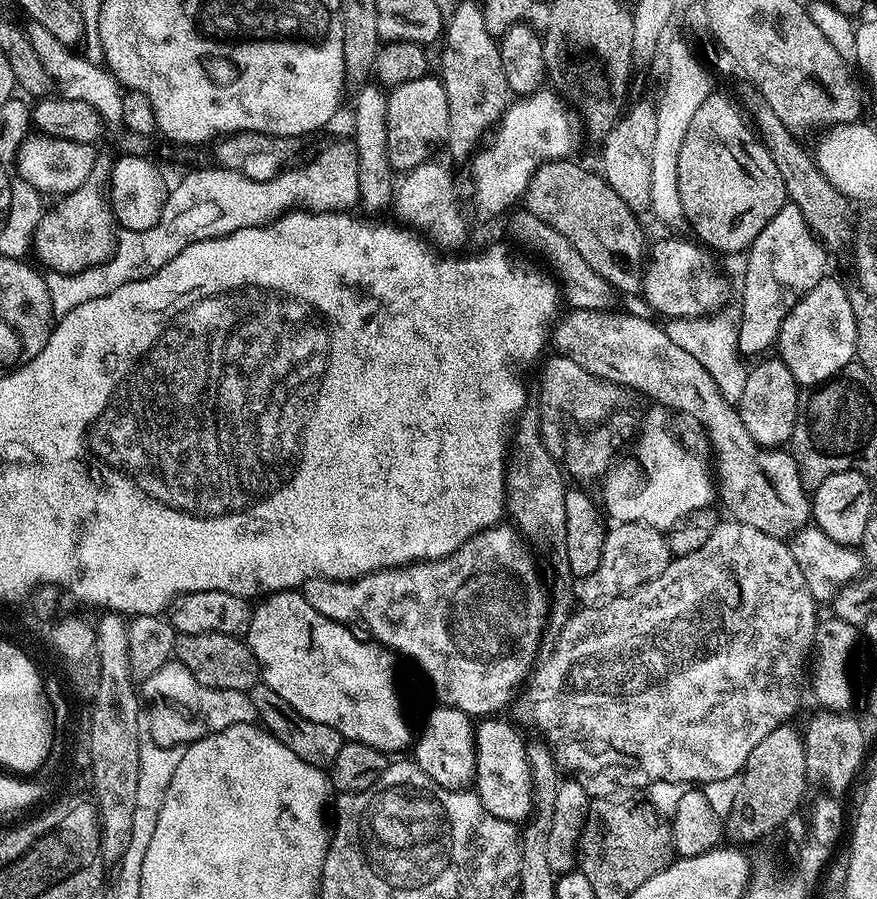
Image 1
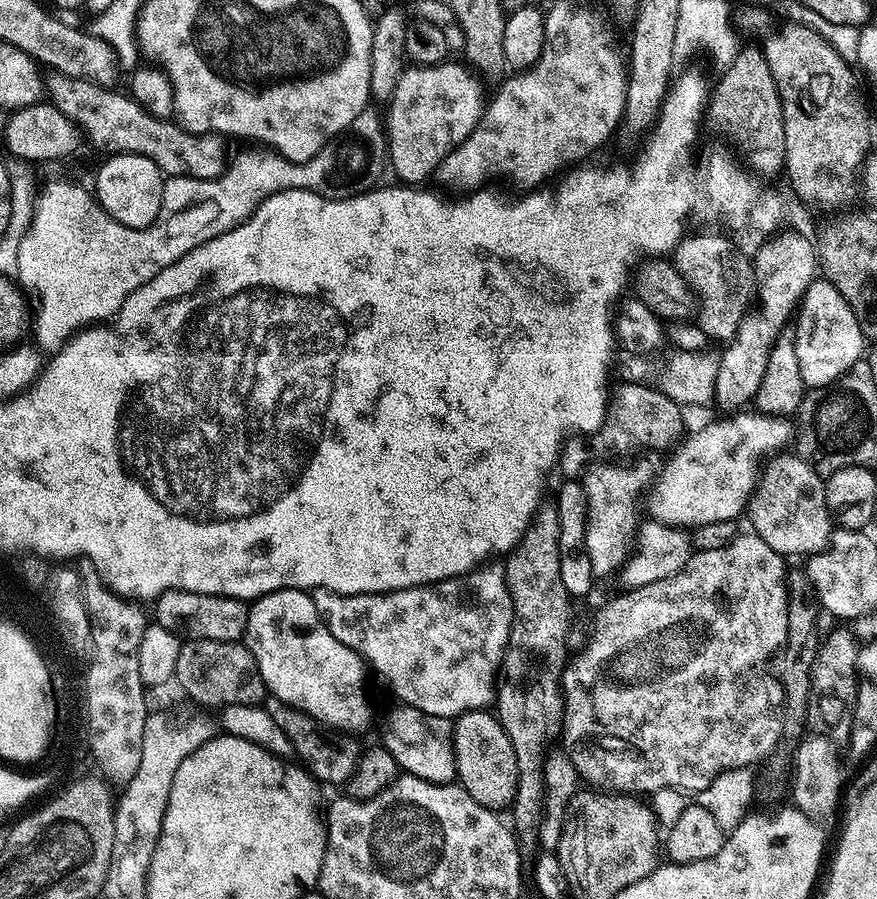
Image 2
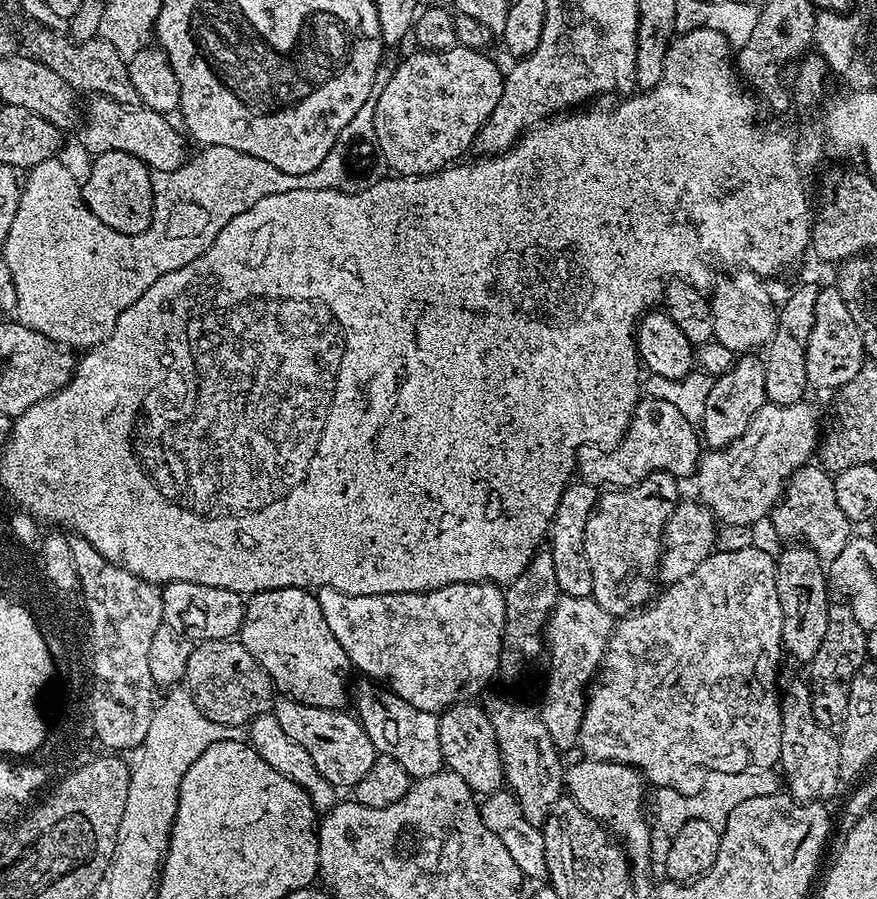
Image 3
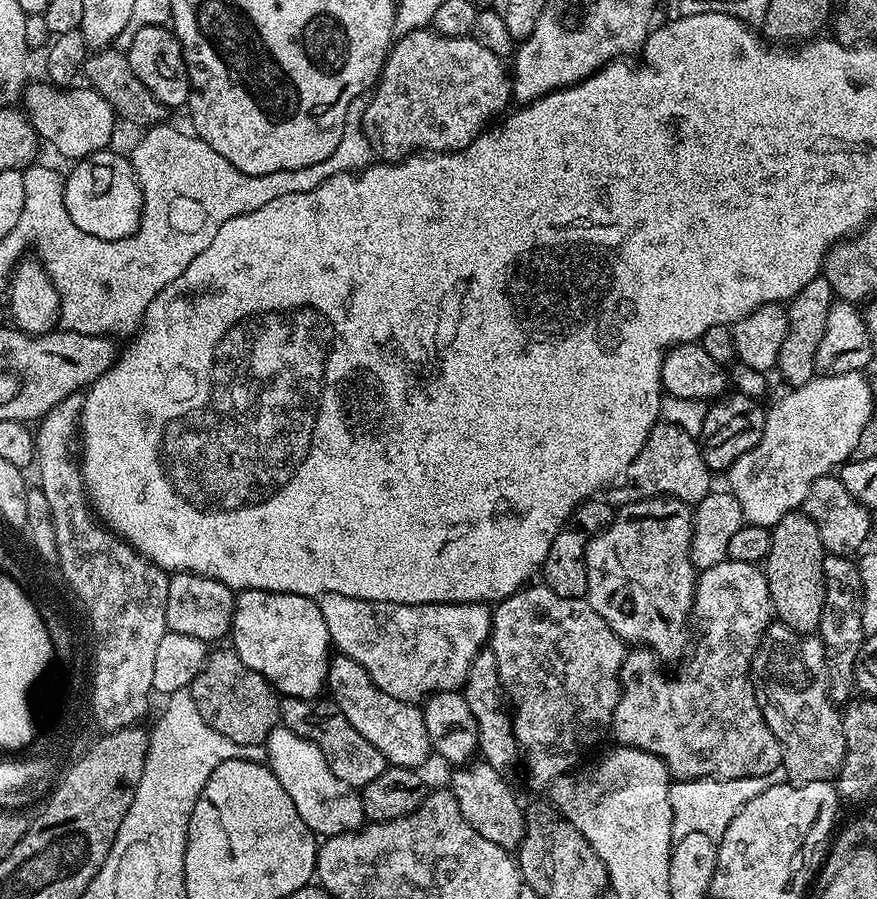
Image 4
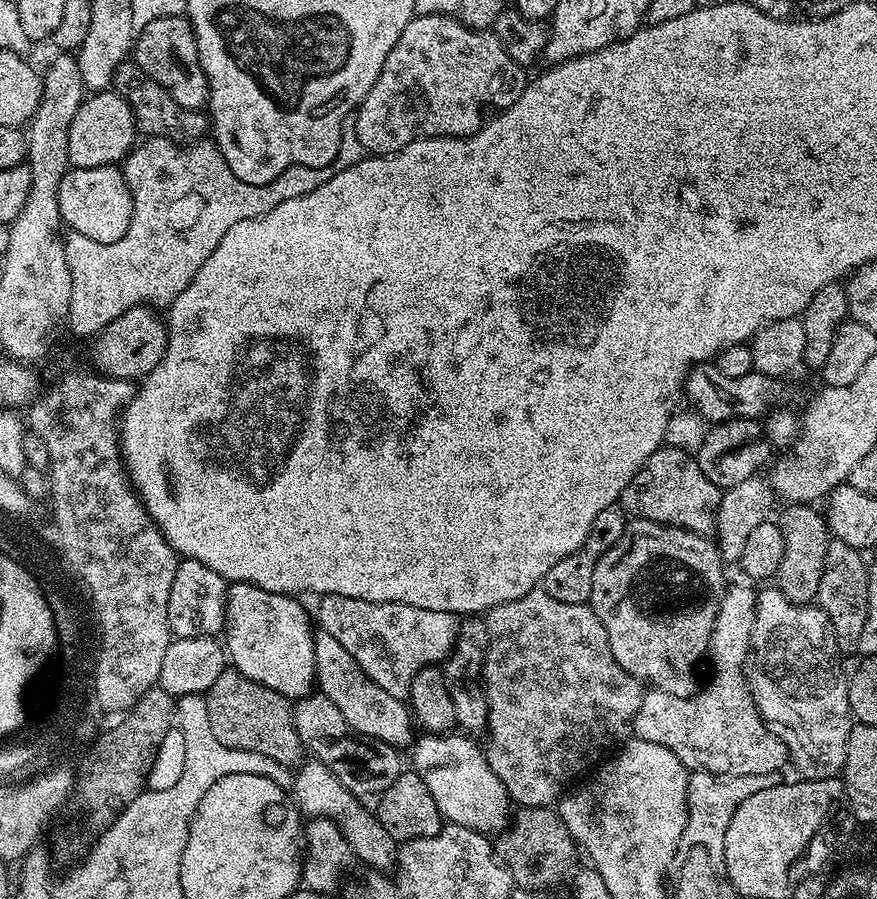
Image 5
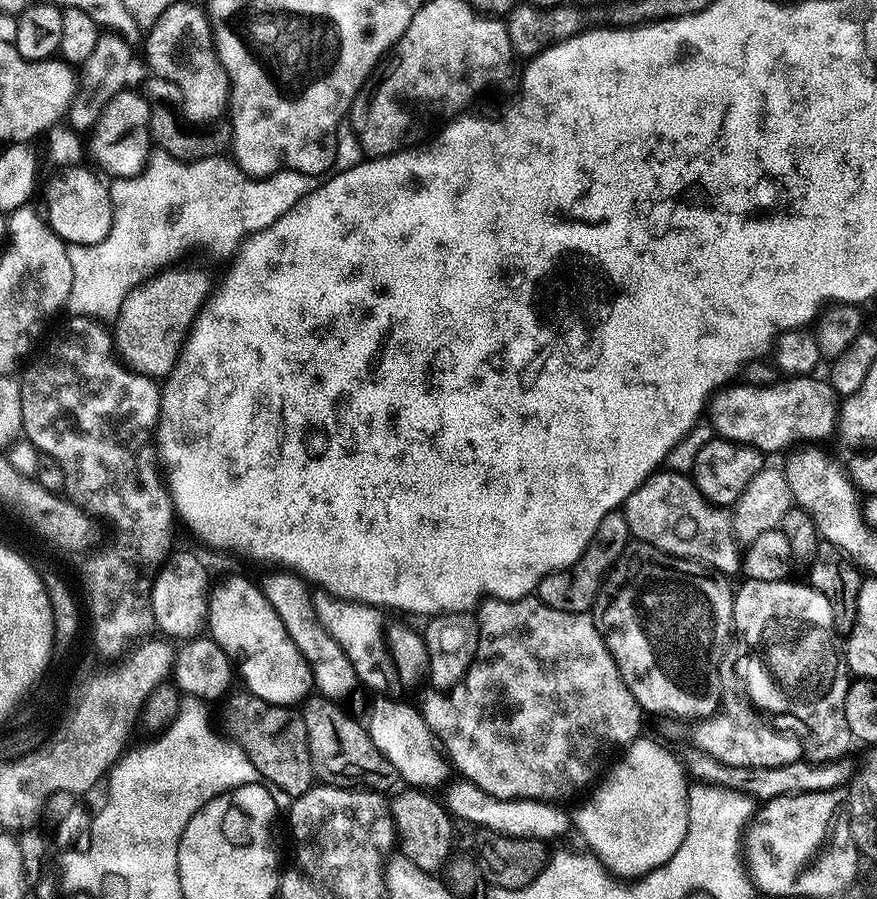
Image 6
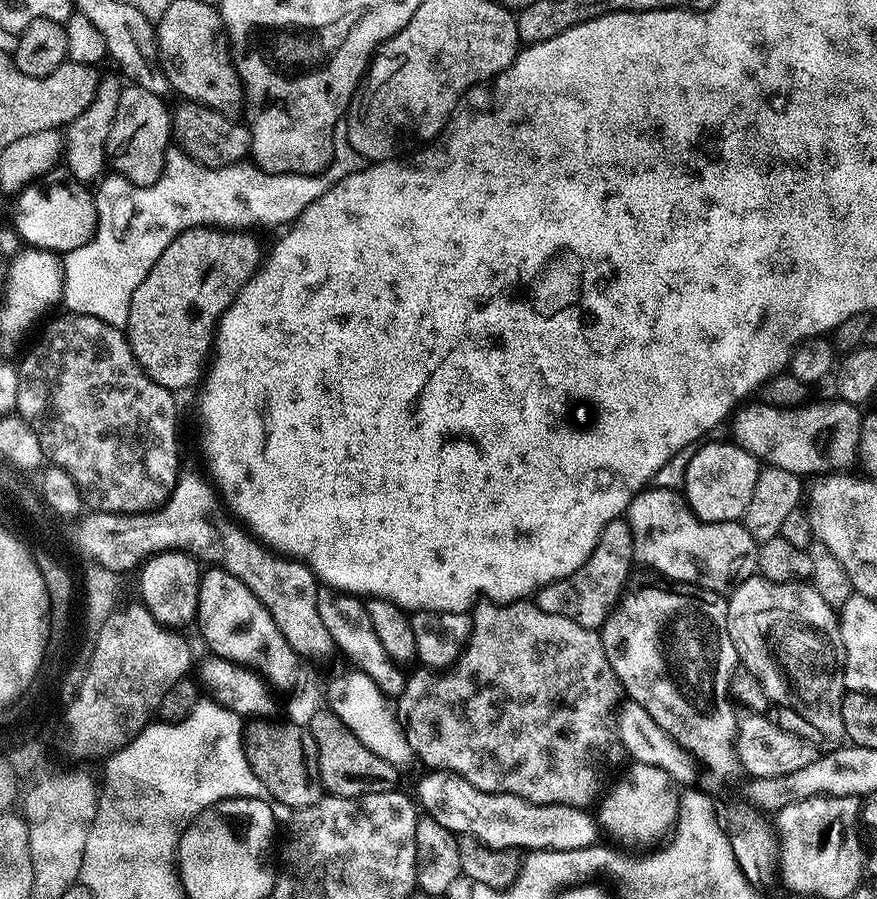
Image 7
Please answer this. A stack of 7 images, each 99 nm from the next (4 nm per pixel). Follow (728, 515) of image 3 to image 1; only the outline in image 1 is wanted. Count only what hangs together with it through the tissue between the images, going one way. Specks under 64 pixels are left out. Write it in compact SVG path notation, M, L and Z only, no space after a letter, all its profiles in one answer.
M660 406L652 408L644 420L640 441L636 444L636 460L628 460L620 465L617 463L605 479L602 508L605 513L608 511L613 516L611 519L617 524L645 524L651 528L671 530L677 524L687 520L692 513L713 503L714 472L710 464L707 464L698 453L690 452L668 429L669 413Z

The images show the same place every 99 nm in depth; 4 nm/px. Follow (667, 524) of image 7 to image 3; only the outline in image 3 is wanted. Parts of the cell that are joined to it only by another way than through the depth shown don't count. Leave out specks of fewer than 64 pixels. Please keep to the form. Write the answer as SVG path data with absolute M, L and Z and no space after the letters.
M640 398L636 401L636 408L632 412L632 417L628 422L628 428L623 436L616 441L615 445L609 447L608 460L600 464L600 480L612 480L609 489L633 488L635 484L640 484L651 474L651 472L668 472L670 475L683 478L691 477L696 471L696 465L699 464L702 455L702 440L694 429L693 421L686 418L686 414L679 410L670 402L662 402L662 398Z

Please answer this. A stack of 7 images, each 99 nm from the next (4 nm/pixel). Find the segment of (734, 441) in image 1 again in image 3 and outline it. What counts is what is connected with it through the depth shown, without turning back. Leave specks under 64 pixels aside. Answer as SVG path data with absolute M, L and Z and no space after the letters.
M809 462L789 477L776 506L770 513L772 528L784 542L799 542L812 548L821 562L830 562L842 554L846 542L854 535L852 521L842 514L838 498L834 498L833 477L815 463Z

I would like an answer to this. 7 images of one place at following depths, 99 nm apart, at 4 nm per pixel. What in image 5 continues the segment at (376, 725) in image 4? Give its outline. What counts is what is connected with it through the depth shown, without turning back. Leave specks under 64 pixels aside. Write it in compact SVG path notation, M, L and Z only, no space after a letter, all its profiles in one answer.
M317 631L312 641L316 663L315 687L326 698L330 698L334 706L338 706L342 718L346 718L352 731L357 736L369 736L392 744L397 750L407 749L414 740L414 717L409 705L404 700L386 694L386 690L382 690L382 686L374 683L364 673L362 666L358 666L358 662L354 662L354 658L350 658L350 653L330 634Z

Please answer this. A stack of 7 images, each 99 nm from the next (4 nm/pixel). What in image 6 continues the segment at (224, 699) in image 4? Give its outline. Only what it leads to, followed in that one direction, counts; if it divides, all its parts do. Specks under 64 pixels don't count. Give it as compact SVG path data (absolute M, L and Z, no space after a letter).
M240 690L237 696L231 696L223 701L223 731L227 739L247 754L250 762L254 762L254 766L260 771L261 777L273 789L281 788L288 798L304 795L311 790L314 786L314 773L303 715L295 707L271 704L247 690Z

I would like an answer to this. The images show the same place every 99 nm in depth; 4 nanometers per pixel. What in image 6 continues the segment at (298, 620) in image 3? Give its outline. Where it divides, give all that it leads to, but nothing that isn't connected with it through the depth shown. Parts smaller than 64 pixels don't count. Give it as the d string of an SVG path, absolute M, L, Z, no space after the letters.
M232 576L224 580L220 585L213 587L208 593L208 622L207 631L216 645L228 655L235 671L244 679L243 687L253 696L262 698L271 704L286 704L296 706L301 703L313 691L312 671L302 658L298 646L294 644L290 634L286 632L286 626L282 624L282 618L276 613L276 608L264 597L263 587L244 576Z

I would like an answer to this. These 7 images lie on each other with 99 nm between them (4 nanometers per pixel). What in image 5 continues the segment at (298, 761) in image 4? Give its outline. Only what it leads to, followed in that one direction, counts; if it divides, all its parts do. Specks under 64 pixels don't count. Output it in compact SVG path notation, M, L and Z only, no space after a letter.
M308 758L295 769L292 777L290 795L299 811L305 817L315 818L324 816L327 820L333 820L342 830L348 847L352 849L355 859L369 864L372 870L384 870L387 864L393 863L398 851L398 842L392 835L380 825L379 820L371 811L363 808L361 797L356 796L334 774L326 765L317 760Z

